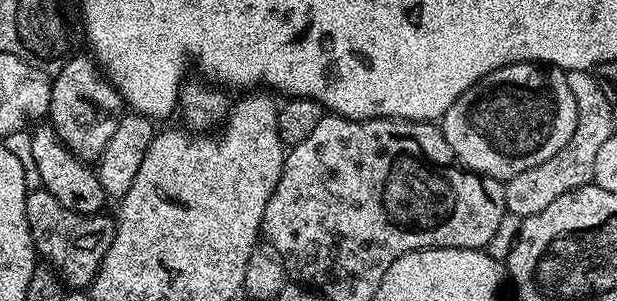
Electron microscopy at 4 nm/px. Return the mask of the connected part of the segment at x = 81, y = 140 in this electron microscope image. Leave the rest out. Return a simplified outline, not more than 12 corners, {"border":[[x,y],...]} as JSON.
{"border":[[76,53],[54,75],[49,125],[91,164],[125,103]]}

